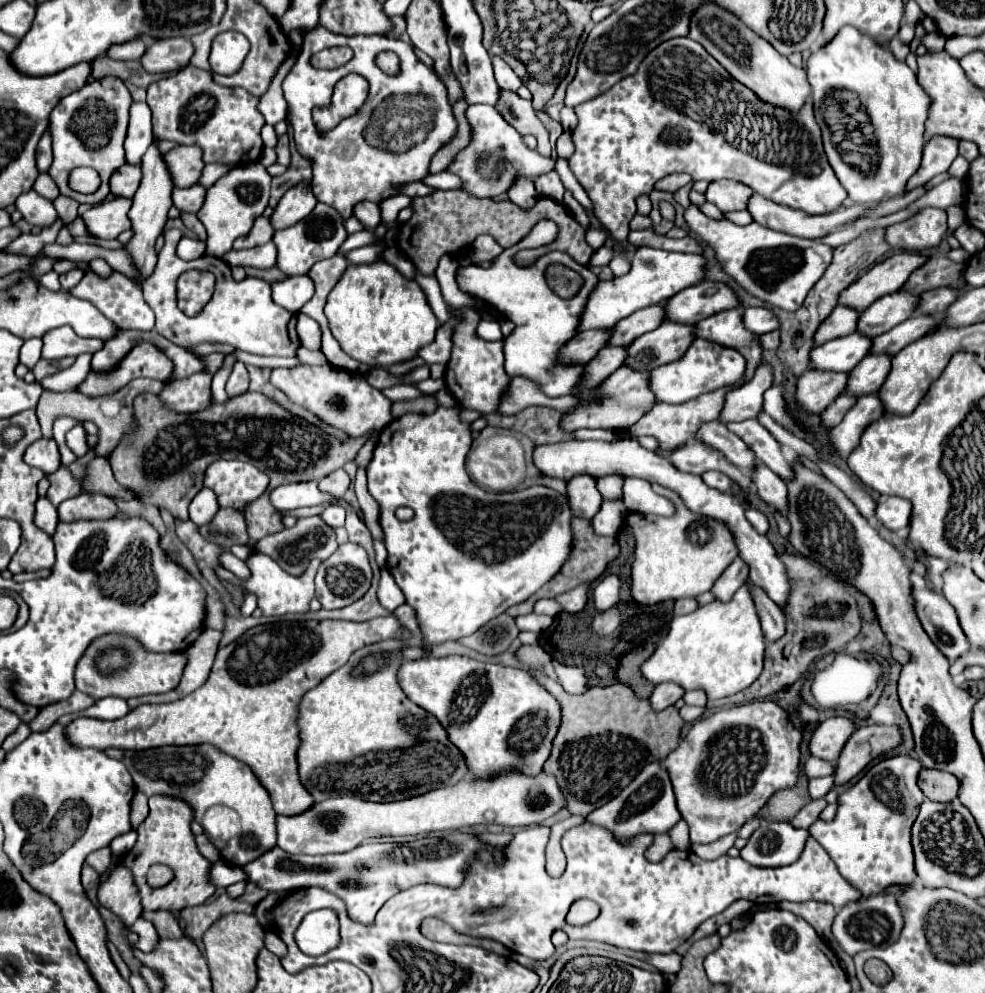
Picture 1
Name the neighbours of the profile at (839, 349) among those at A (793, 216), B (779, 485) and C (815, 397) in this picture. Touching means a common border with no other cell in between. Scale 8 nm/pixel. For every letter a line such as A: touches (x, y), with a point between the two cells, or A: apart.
A: apart
B: apart
C: touches (828, 370)

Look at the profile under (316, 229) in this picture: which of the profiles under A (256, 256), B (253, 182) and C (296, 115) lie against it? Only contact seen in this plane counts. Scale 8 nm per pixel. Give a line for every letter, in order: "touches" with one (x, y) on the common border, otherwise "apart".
A: touches (276, 252)
B: apart
C: touches (333, 208)

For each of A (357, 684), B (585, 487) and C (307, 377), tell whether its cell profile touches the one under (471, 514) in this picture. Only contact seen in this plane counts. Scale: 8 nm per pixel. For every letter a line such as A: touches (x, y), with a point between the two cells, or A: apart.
A: touches (416, 621)
B: touches (569, 506)
C: touches (386, 425)

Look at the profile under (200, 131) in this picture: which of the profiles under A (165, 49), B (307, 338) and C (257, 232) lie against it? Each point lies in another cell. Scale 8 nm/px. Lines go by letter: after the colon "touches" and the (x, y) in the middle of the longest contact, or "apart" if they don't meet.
A: touches (181, 68)
B: apart
C: apart

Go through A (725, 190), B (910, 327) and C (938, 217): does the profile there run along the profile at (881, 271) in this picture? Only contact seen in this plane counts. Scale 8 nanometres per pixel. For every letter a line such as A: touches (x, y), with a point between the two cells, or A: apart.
A: apart
B: apart
C: touches (910, 251)

